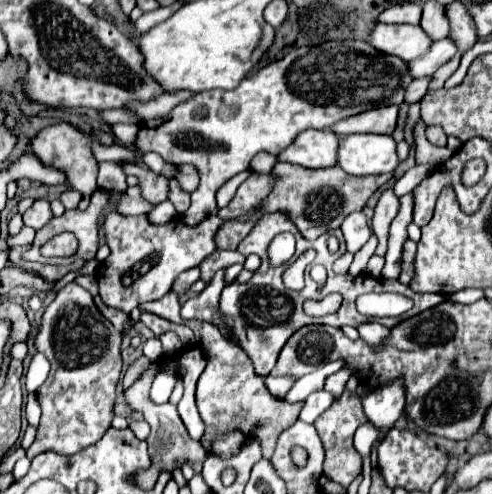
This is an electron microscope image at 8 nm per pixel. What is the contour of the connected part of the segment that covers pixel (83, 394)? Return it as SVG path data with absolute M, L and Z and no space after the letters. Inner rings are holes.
M67 284L47 306L35 346L51 362L47 382L37 390L41 404L41 422L35 442L29 446L29 460L37 454L55 450L59 454L77 454L95 444L113 420L115 386L121 376L121 334L93 304L91 294Z

